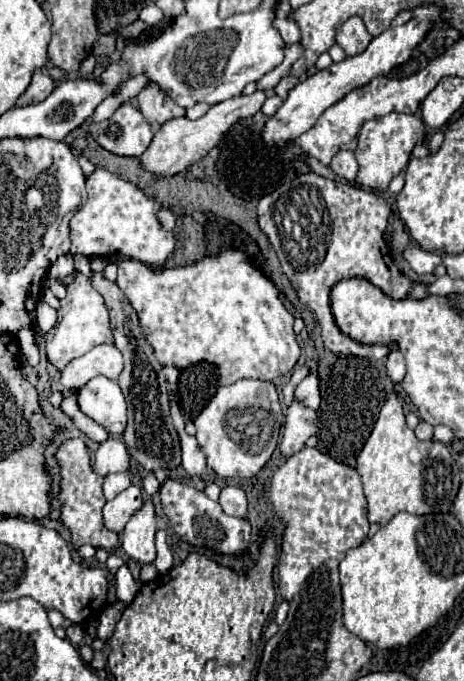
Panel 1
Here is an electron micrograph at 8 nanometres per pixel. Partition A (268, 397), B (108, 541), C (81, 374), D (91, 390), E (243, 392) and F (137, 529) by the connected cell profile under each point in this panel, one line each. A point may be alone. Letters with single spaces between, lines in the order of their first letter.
A E
B
C
D
F

